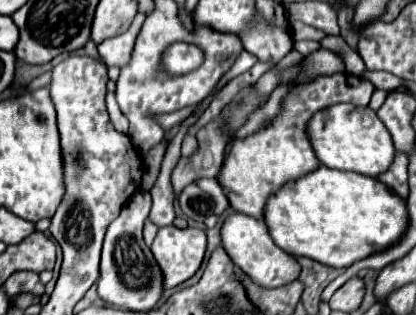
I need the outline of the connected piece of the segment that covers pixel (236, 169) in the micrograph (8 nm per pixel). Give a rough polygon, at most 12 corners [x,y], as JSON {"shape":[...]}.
{"shape":[[318,75],[280,115],[232,141],[216,181],[234,211],[262,219],[266,197],[320,167],[308,119],[368,105],[374,85]]}

